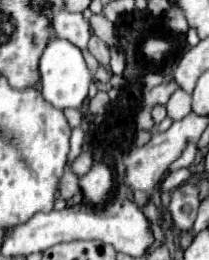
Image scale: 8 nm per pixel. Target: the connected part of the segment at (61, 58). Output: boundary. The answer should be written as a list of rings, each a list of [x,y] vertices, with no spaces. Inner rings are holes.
[[[50,39],[42,57],[40,57],[40,85],[42,85],[40,91],[42,91],[42,97],[58,109],[80,107],[84,103],[84,99],[88,97],[90,81],[92,81],[92,73],[86,67],[82,51],[66,39]]]

